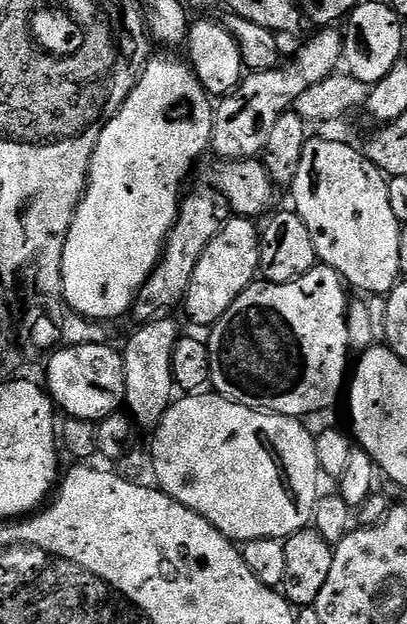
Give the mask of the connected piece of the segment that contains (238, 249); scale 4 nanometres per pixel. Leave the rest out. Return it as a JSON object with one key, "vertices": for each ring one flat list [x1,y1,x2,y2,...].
{"vertices":[[234,216,223,224,220,234,208,242,204,254,200,254,200,262,196,262,196,271,192,273,192,282,186,291,184,309,190,315,194,324,214,324,223,315,229,313,230,308,248,290,248,286,255,283,259,275,260,262,260,228,253,219,245,216]]}

